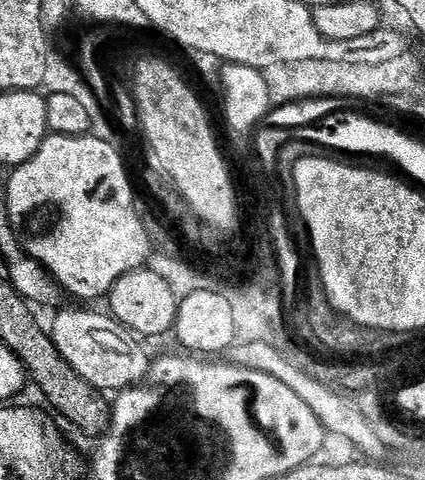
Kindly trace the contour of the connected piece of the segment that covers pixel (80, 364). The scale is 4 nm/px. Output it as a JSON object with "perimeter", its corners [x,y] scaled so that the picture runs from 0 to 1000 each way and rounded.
{"perimeter":[[[151,646],[118,677],[118,698],[139,738],[214,806],[273,821],[325,802],[358,760],[336,717],[261,656],[207,646]]]}

